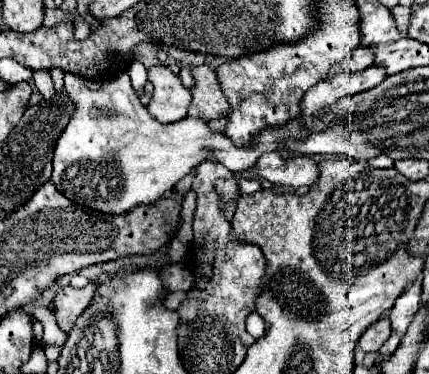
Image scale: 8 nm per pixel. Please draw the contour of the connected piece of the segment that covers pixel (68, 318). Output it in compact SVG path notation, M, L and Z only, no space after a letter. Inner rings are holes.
M88 282L84 288L62 286L56 294L56 322L64 332L72 332L76 320L96 296L100 282Z

